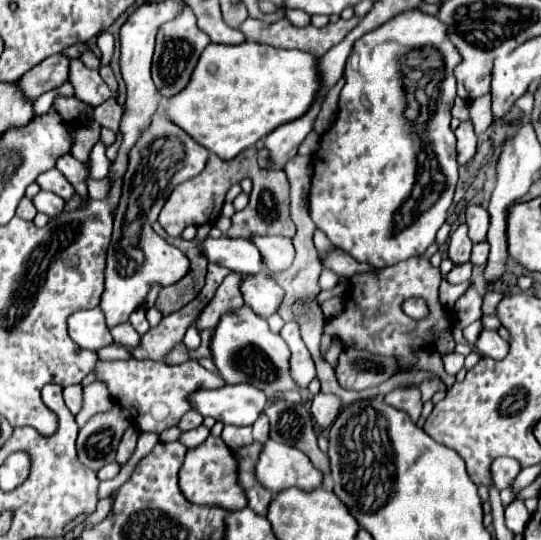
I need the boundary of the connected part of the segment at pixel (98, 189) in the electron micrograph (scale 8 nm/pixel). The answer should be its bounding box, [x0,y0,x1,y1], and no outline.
[88,174,112,200]

